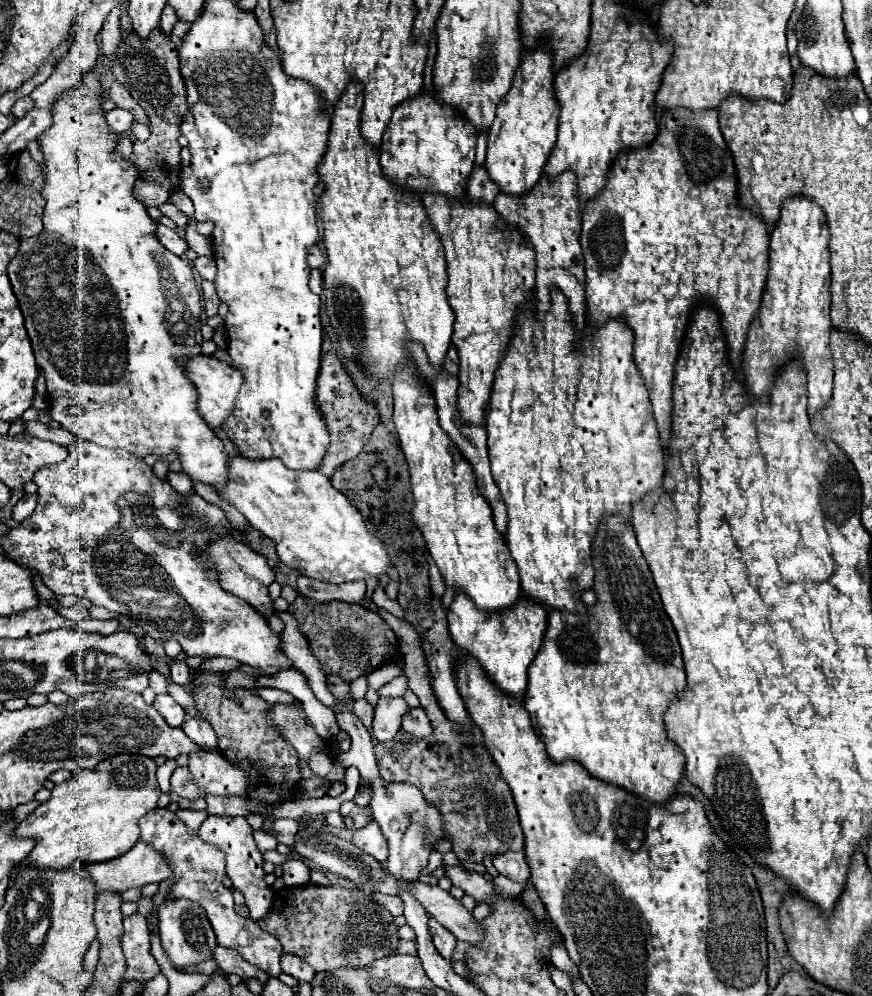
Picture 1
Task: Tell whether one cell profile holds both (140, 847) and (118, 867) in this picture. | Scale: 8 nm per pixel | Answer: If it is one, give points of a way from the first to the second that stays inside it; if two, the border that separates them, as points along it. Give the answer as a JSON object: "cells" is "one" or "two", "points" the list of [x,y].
{"cells":"one","points":[[130,860]]}

